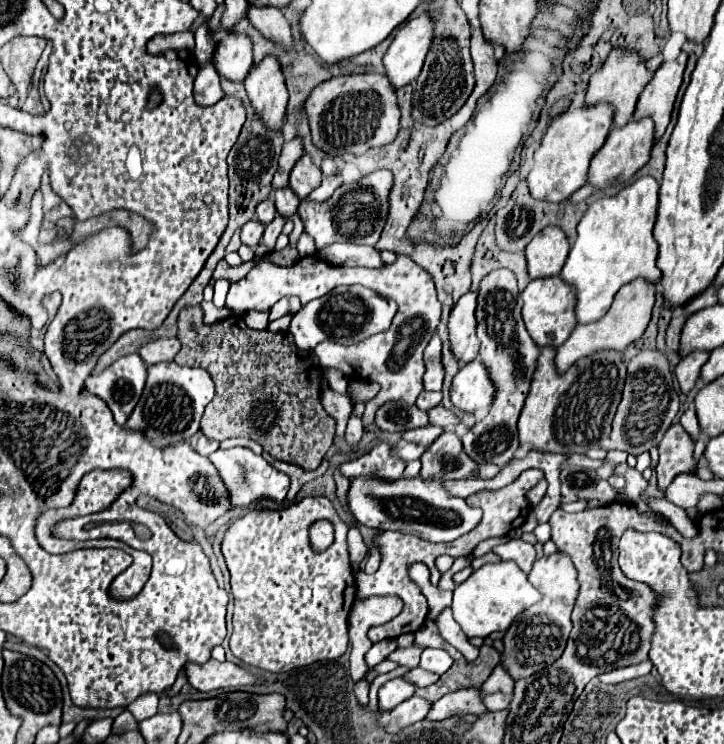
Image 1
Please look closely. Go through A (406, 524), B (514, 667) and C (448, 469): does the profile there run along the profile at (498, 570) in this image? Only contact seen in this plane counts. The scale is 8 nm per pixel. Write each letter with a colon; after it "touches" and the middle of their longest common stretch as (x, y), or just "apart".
A: apart
B: touches (529, 605)
C: apart

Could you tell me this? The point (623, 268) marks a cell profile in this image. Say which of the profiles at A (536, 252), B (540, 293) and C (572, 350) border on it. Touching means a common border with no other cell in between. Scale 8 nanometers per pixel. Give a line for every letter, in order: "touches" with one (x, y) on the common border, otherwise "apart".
A: touches (565, 260)
B: touches (576, 296)
C: touches (616, 294)

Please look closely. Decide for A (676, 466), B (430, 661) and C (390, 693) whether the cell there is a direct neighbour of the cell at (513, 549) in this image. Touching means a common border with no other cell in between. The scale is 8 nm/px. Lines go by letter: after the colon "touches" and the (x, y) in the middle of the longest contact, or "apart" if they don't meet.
A: apart
B: apart
C: apart

